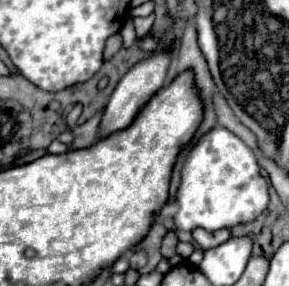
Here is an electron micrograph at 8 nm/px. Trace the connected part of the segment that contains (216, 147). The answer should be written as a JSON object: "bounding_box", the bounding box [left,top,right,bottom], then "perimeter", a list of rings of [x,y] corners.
{"bounding_box":[177,127,269,231],"perimeter":[[[215,127],[191,149],[183,165],[177,203],[177,229],[193,231],[201,227],[205,231],[219,231],[255,221],[269,205],[269,191],[265,177],[259,173],[255,153],[229,129]]]}

